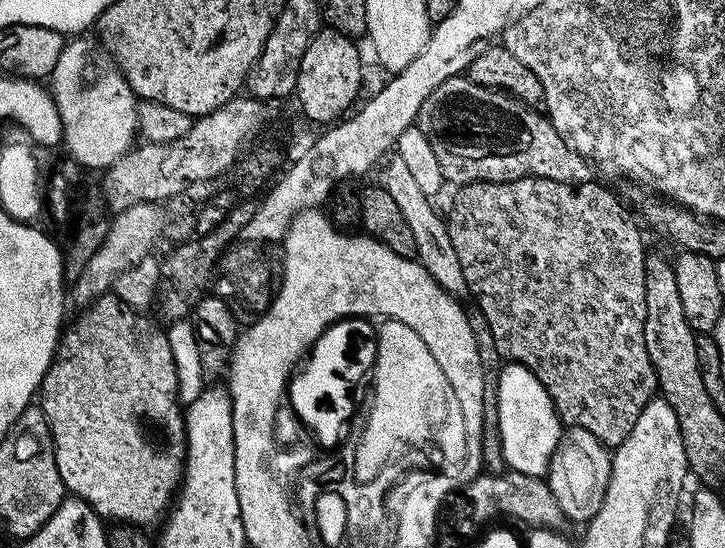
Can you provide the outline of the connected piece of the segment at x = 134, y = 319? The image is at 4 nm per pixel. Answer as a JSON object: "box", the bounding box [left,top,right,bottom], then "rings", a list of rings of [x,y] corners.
{"box":[38,294,188,526],"rings":[[[114,294],[99,296],[80,314],[81,316],[73,324],[71,321],[63,329],[60,342],[56,345],[56,356],[52,360],[52,365],[46,370],[38,393],[38,407],[46,414],[46,422],[50,426],[50,434],[54,442],[54,458],[58,462],[58,474],[65,489],[73,497],[91,504],[92,509],[105,521],[147,526],[146,524],[152,524],[156,519],[159,521],[169,511],[182,483],[184,459],[188,456],[188,439],[184,429],[185,409],[176,395],[178,382],[181,379],[178,375],[178,365],[174,362],[174,355],[170,350],[167,331],[155,319],[147,320],[149,318],[147,315],[135,312],[130,306],[126,306],[122,298]]]}

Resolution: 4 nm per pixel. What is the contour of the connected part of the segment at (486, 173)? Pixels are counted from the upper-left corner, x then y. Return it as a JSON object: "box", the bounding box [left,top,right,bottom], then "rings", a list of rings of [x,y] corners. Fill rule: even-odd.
{"box":[418,74,594,186],"rings":[[[464,74],[442,82],[426,98],[421,106],[418,125],[437,155],[439,175],[448,179],[452,186],[474,182],[501,184],[527,176],[575,184],[593,179],[594,176],[593,165],[576,153],[566,138],[558,134],[558,130],[554,130],[551,120],[543,111],[530,108],[516,97],[500,93],[496,88],[478,86]]]}

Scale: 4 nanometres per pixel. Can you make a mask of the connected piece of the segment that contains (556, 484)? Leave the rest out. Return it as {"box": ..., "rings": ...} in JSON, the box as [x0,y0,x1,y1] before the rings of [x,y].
{"box":[546,428,612,522],"rings":[[[568,428],[561,435],[548,464],[546,479],[548,488],[569,521],[587,522],[594,518],[594,514],[598,514],[598,506],[602,506],[602,498],[606,498],[606,486],[610,482],[611,469],[612,452],[602,441],[594,438],[590,430]]]}

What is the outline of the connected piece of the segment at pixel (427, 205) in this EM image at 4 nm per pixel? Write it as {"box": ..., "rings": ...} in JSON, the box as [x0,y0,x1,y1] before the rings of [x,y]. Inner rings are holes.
{"box":[382,153,469,298],"rings":[[[391,153],[387,157],[387,162],[382,186],[387,190],[394,202],[398,204],[398,208],[402,211],[402,216],[409,223],[410,230],[413,231],[416,258],[423,268],[447,292],[457,298],[466,296],[469,293],[468,283],[466,278],[464,278],[462,266],[459,265],[458,254],[455,253],[454,244],[450,241],[447,221],[441,213],[439,215],[434,210],[423,188],[420,186],[421,179],[419,175],[414,172],[409,159],[403,153]]]}

